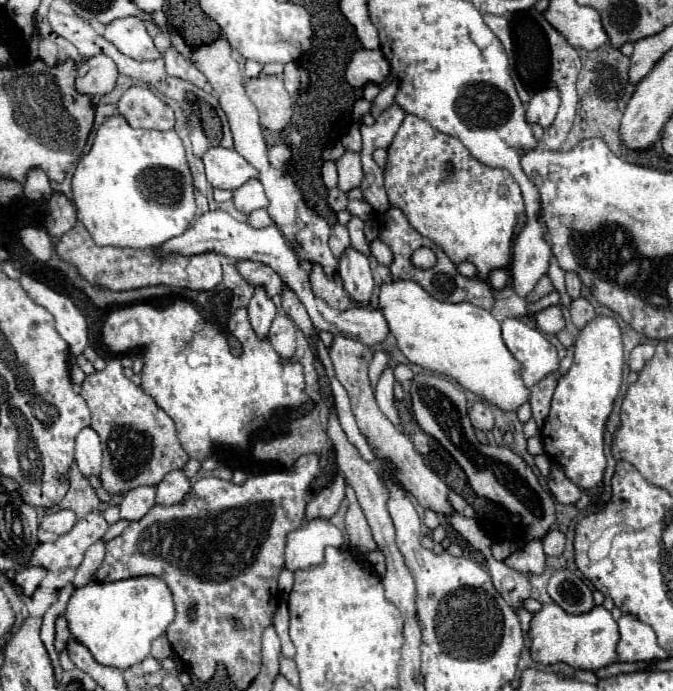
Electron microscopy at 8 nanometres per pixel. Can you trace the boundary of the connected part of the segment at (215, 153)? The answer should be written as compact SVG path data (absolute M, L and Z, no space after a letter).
M210 147L202 161L206 165L208 183L216 189L234 191L240 185L244 185L248 179L258 177L256 169L234 149Z

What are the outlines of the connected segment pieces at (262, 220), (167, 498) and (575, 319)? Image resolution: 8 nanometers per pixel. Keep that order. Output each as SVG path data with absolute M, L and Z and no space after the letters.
M256 209L256 211L252 211L252 213L248 215L248 223L250 223L252 227L256 227L256 229L262 229L262 227L272 225L272 219L270 219L270 215L266 213L266 209Z
M172 471L156 485L156 503L158 505L180 503L188 491L190 491L190 481L184 477L184 473Z
M578 297L578 299L574 299L570 303L570 317L572 317L572 323L578 329L582 329L592 317L596 317L596 313L594 313L594 307L592 307L592 303L588 299Z

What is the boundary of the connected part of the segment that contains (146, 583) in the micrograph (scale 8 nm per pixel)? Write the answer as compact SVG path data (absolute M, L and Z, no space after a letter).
M134 577L114 583L90 581L76 589L64 613L72 639L90 649L100 665L126 669L150 655L150 645L174 619L172 593L158 577Z

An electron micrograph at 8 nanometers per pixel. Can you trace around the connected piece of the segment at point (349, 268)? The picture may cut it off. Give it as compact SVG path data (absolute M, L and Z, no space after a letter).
M348 247L344 255L338 259L338 275L342 277L344 289L350 293L354 305L366 307L374 291L368 257L356 251L354 247Z

